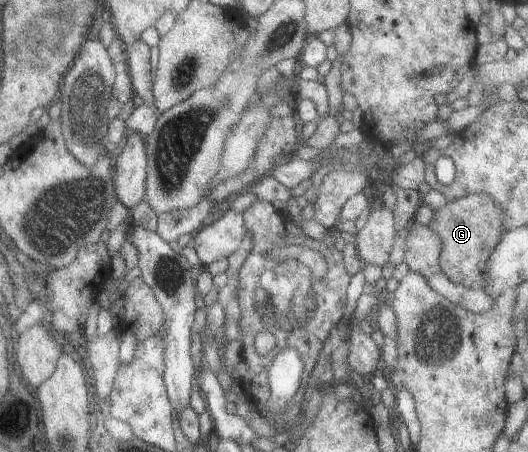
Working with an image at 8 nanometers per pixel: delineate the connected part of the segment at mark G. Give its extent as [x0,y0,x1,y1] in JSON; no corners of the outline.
[428,193,502,289]

